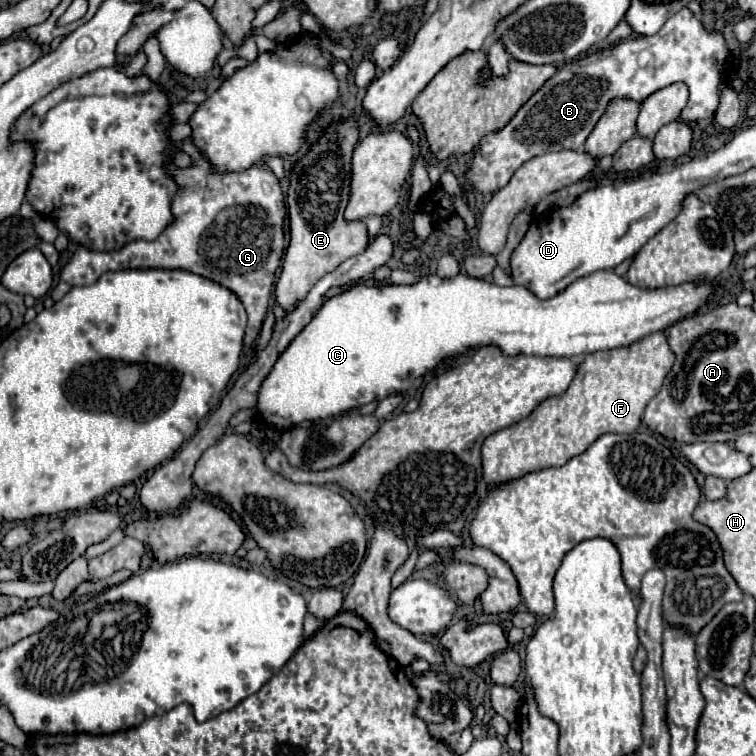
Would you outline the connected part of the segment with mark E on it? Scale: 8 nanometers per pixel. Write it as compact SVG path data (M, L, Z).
M355 120L331 124L319 142L295 164L291 172L287 192L291 242L275 286L275 304L285 312L295 308L295 304L307 296L317 280L321 280L327 272L333 272L339 264L343 264L343 260L363 252L369 244L365 222L345 222L343 218L343 210L349 200L351 156L357 138L359 132Z

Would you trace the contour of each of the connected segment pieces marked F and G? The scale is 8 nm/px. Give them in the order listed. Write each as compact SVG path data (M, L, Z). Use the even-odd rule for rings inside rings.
M663 332L623 348L589 354L565 394L545 400L525 420L485 438L481 456L487 488L507 484L527 472L563 466L571 456L583 454L603 432L635 432L645 406L659 392L673 362L675 354Z
M183 140L183 152L191 156L189 168L175 168L167 164L169 176L177 184L171 202L175 220L159 234L159 238L145 242L133 240L119 250L95 252L79 246L61 272L59 284L53 288L51 298L61 300L73 286L93 284L103 272L119 268L179 268L199 276L211 278L217 284L233 290L249 316L245 344L257 340L269 298L273 292L275 272L285 252L285 198L277 176L265 166L253 166L245 172L217 174L217 170L203 158L195 144Z

